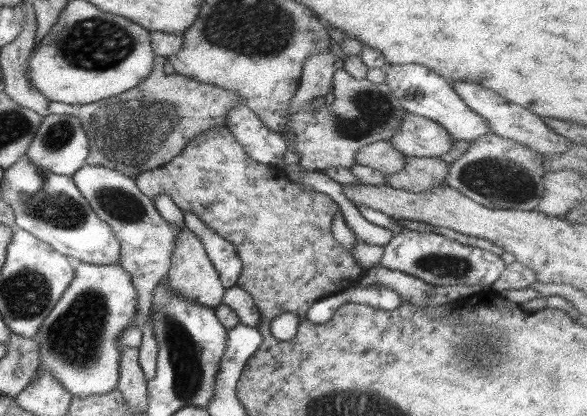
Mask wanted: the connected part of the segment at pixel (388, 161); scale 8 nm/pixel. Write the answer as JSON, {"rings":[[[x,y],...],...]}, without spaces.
{"rings":[[[375,141],[358,150],[355,164],[370,167],[386,176],[404,167],[405,156],[394,149],[389,141]]]}

